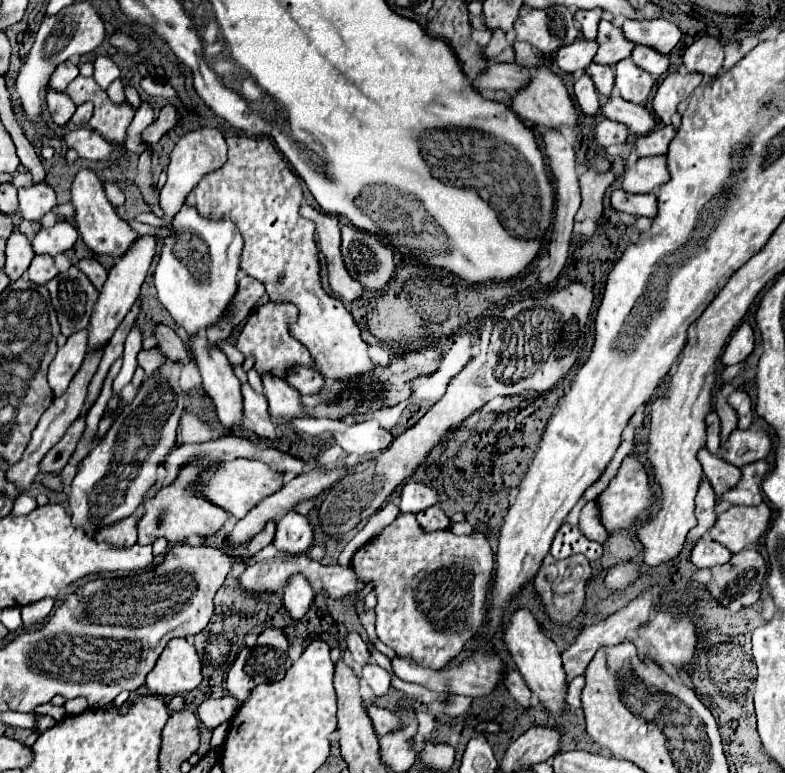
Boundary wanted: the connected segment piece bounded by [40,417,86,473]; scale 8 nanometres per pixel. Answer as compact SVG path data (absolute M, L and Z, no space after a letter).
M78 417L78 419L68 427L68 431L64 433L64 437L56 443L56 447L52 447L52 449L46 453L46 457L42 459L42 463L40 463L42 471L60 473L60 471L64 469L64 465L68 463L70 455L74 453L78 441L82 439L84 429L86 429L86 417Z

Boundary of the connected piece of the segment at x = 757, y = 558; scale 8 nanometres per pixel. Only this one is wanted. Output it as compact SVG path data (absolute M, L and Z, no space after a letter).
M744 549L728 563L712 567L712 579L706 583L706 587L722 605L728 605L732 599L736 599L744 607L750 607L760 599L766 575L768 567L760 551Z

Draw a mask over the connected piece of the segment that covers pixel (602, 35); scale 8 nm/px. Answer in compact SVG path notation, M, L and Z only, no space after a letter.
M602 19L598 25L596 41L600 47L598 47L598 53L594 55L594 61L602 65L616 65L618 61L626 59L634 49L634 43L626 41L622 29L618 29L606 19Z

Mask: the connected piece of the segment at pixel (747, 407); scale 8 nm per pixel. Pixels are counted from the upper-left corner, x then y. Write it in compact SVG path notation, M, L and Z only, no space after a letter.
M734 391L730 397L728 397L728 403L736 409L738 417L740 417L740 429L748 429L754 421L754 413L752 413L752 401L748 397L746 391Z

